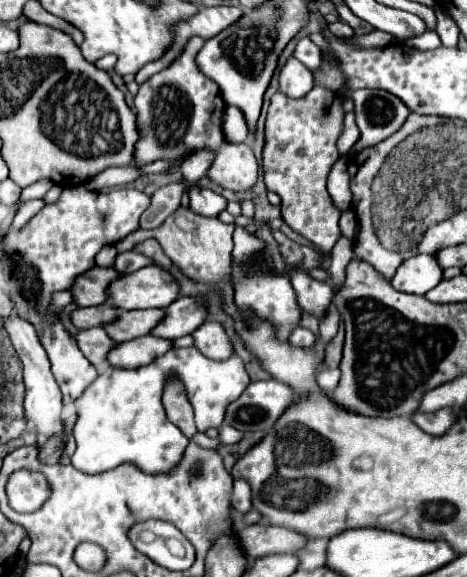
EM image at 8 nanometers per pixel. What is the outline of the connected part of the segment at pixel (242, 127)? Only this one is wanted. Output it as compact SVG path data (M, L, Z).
M226 107L224 115L222 115L222 131L224 131L226 141L230 141L230 143L248 141L246 121L242 121L242 113L238 113L238 109L234 109L234 107Z

